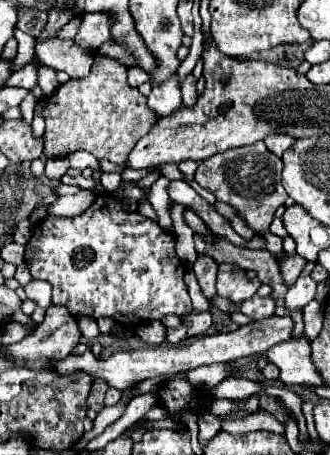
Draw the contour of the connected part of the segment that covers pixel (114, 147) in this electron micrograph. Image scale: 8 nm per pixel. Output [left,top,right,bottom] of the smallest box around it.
[35,53,159,167]

